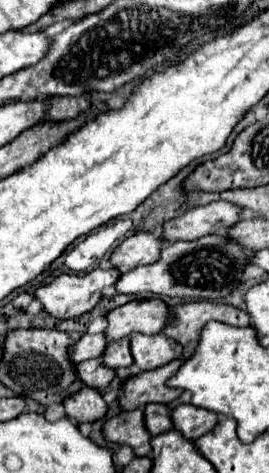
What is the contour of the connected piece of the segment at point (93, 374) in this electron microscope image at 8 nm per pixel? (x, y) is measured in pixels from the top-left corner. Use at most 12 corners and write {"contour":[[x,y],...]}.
{"contour":[[101,360],[77,364],[83,386],[103,390],[115,370]]}

